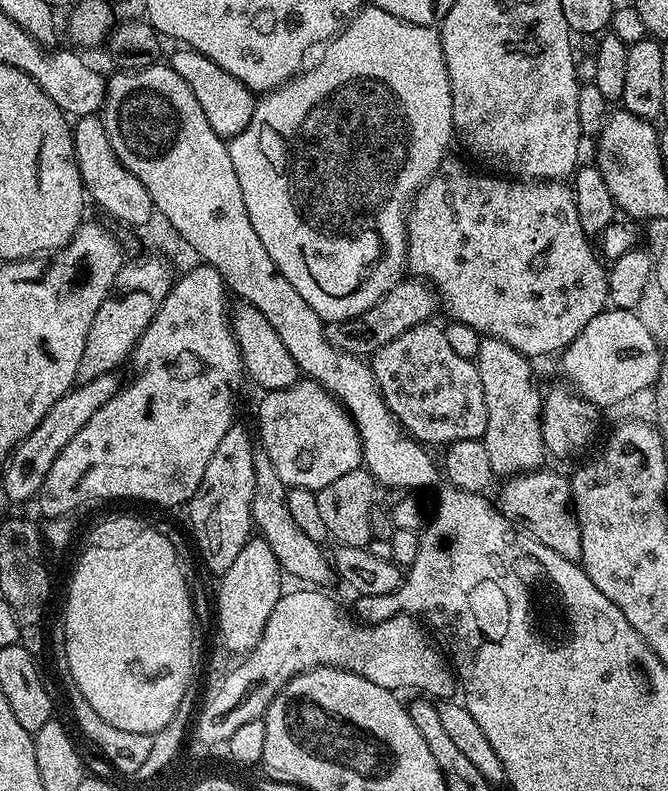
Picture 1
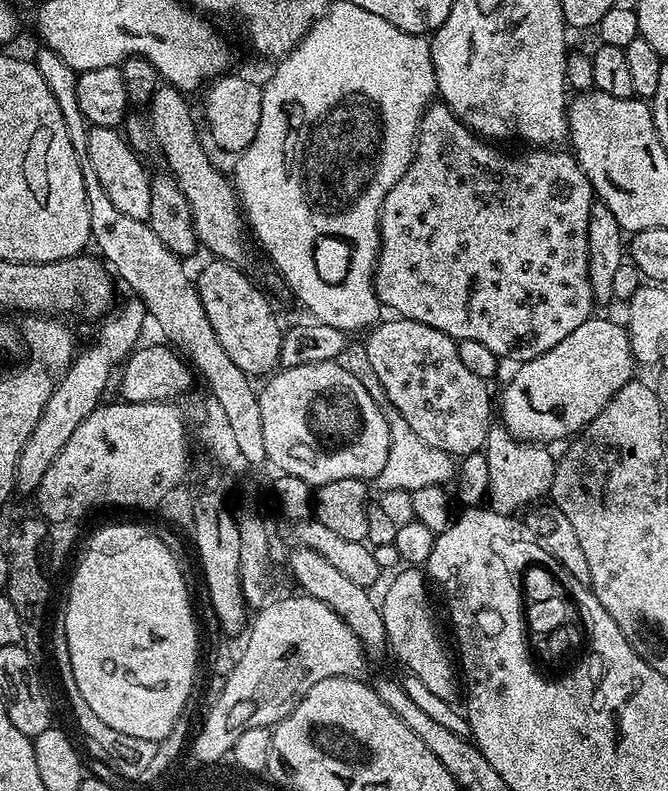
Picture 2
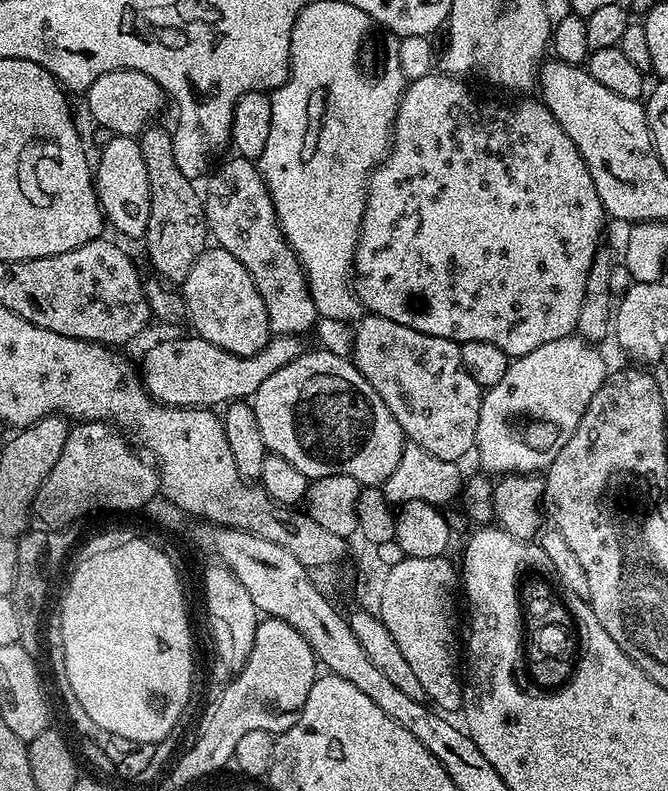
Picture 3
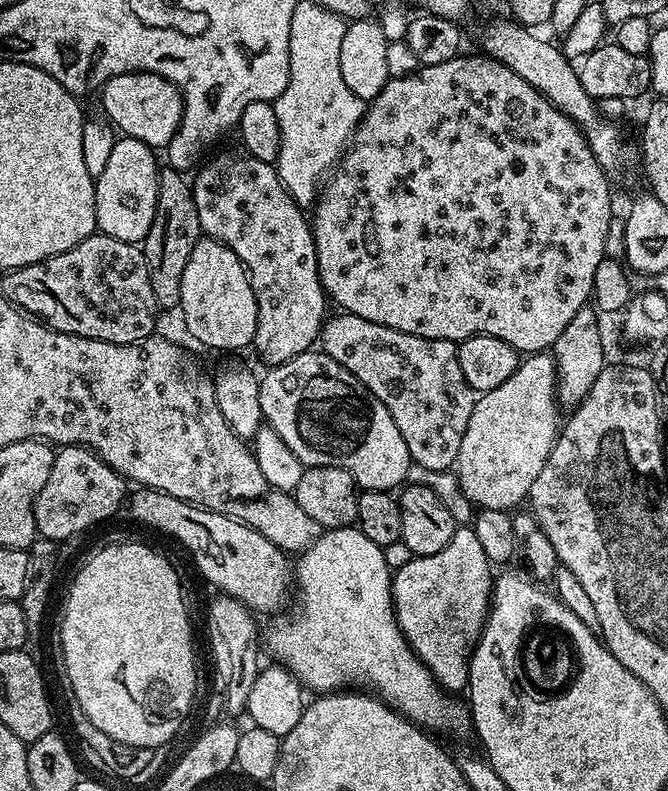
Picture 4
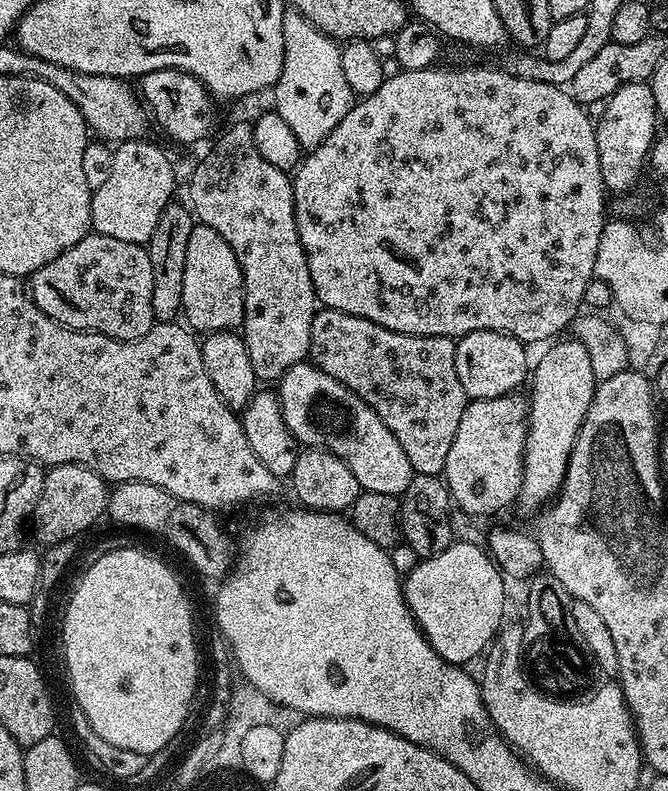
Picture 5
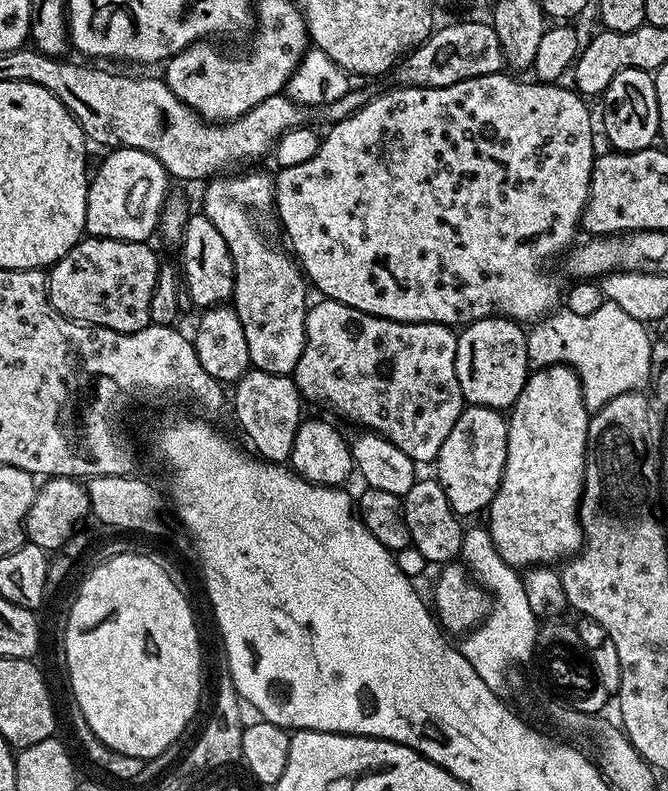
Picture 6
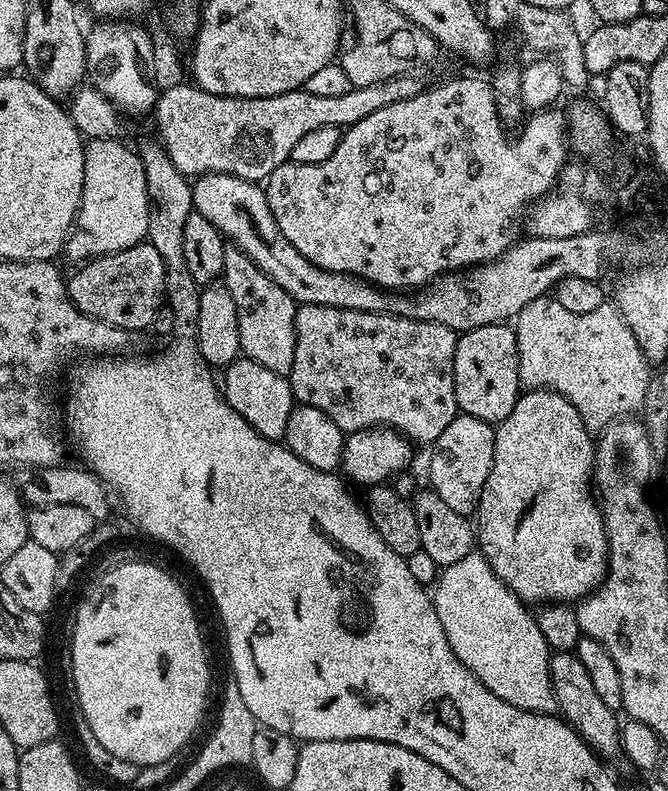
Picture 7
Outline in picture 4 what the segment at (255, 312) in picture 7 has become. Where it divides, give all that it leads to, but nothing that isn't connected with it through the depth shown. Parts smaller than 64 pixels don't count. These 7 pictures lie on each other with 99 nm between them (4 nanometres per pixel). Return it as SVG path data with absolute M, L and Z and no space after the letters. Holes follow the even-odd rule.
M241 147L218 153L208 164L203 163L196 174L191 189L203 235L234 250L252 283L254 298L258 302L258 322L251 347L256 348L264 366L290 362L290 358L309 351L319 341L326 319L326 297L320 284L318 254L311 223L307 215L302 214L301 205L296 204L286 190L275 167L254 158Z

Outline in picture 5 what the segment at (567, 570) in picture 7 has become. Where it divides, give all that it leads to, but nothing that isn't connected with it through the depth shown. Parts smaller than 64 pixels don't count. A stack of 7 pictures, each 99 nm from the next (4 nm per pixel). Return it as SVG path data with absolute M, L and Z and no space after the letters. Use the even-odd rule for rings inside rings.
M557 339L551 345L553 348L537 364L535 361L530 372L532 396L527 397L528 433L524 443L524 473L518 495L519 503L524 503L528 508L539 509L547 505L559 492L578 430L596 393L598 381L594 366L590 366L590 350L586 350L580 340L564 339Z

